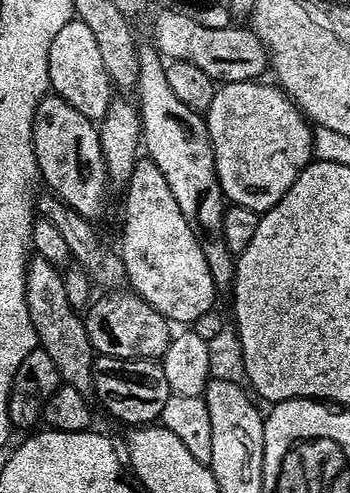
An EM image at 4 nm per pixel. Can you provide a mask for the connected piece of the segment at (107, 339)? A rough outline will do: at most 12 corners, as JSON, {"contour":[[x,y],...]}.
{"contour":[[131,291],[83,314],[99,356],[160,359],[168,318]]}

